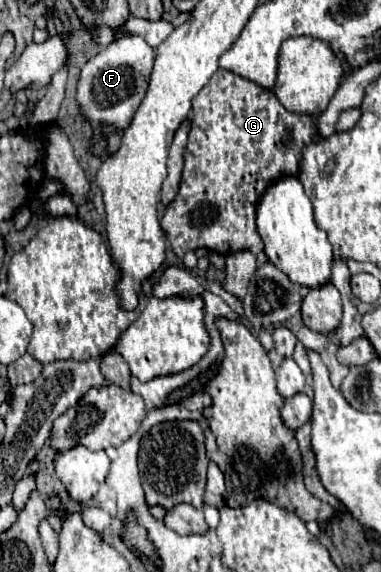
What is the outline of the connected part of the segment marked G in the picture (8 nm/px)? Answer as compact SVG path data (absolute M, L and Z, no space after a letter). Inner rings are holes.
M218 69L208 81L208 85L192 99L192 111L194 111L194 119L184 153L182 183L178 195L166 207L166 213L160 221L162 231L172 251L180 259L188 251L196 251L196 249L208 249L220 255L230 255L236 251L250 249L254 255L258 255L262 253L264 245L254 225L256 203L262 197L264 189L274 179L282 175L298 173L302 147L306 145L308 139L312 141L318 139L314 131L314 119L310 115L288 113L284 105L276 99L274 91L264 91L256 83L226 69Z

